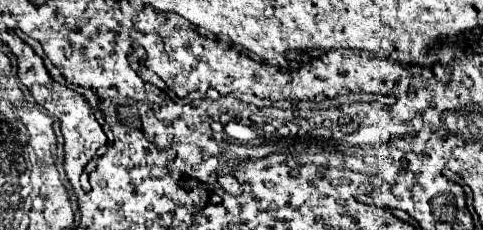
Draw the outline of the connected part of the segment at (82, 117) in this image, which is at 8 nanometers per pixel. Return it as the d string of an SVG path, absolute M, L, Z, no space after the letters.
M25 49L25 55L17 57L17 63L19 63L19 79L29 89L35 103L41 105L43 109L47 109L49 115L57 117L59 123L61 123L61 133L63 133L63 139L65 139L65 163L63 163L63 167L65 167L67 179L69 179L77 199L81 199L83 187L79 183L79 177L81 177L85 165L95 155L95 151L107 143L107 137L105 137L101 125L97 123L95 115L91 113L87 99L83 95L77 95L67 85L59 85L57 81L53 81L51 75L47 73L45 65L43 65L43 59L37 57L37 53L33 49Z

